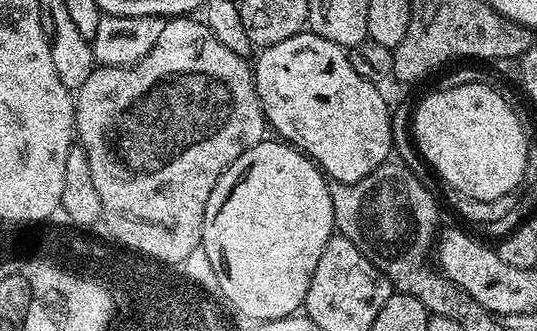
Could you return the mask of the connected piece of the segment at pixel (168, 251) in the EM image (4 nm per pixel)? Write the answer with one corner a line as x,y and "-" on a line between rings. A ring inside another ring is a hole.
196,16
167,19
158,40
141,62
135,62
133,66
97,66
90,72
86,84
82,84
82,88
75,91
74,101
76,104
74,134
78,144
86,152
86,160
90,164
90,180
93,181
94,192
98,192
103,225
108,225
109,232
117,239
112,238
121,247
143,255
156,264
167,264
166,262
181,264
194,249
201,247
200,237
206,216
206,200
210,200
210,192
214,192
214,184
218,184
222,172
230,168
230,164
234,164
234,160
238,160
242,152
254,148
254,144
263,142
266,138
264,109
260,106
254,70
249,59
238,56
238,52
230,52
230,48
224,47
218,36
214,36
208,25

